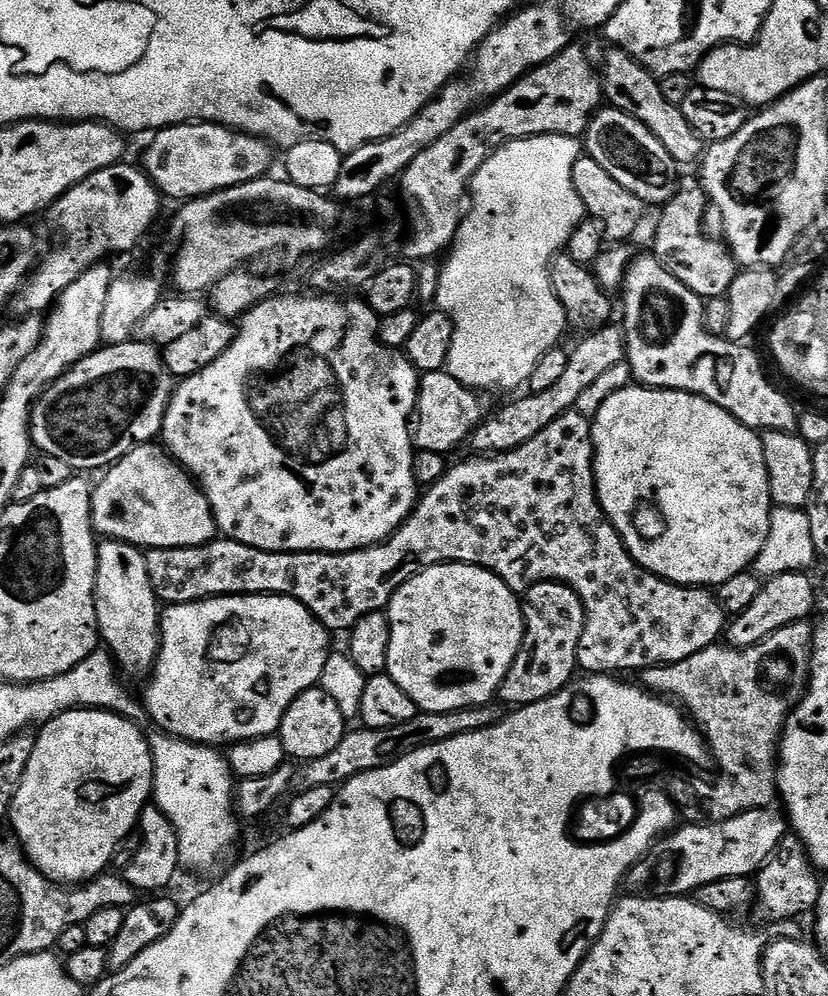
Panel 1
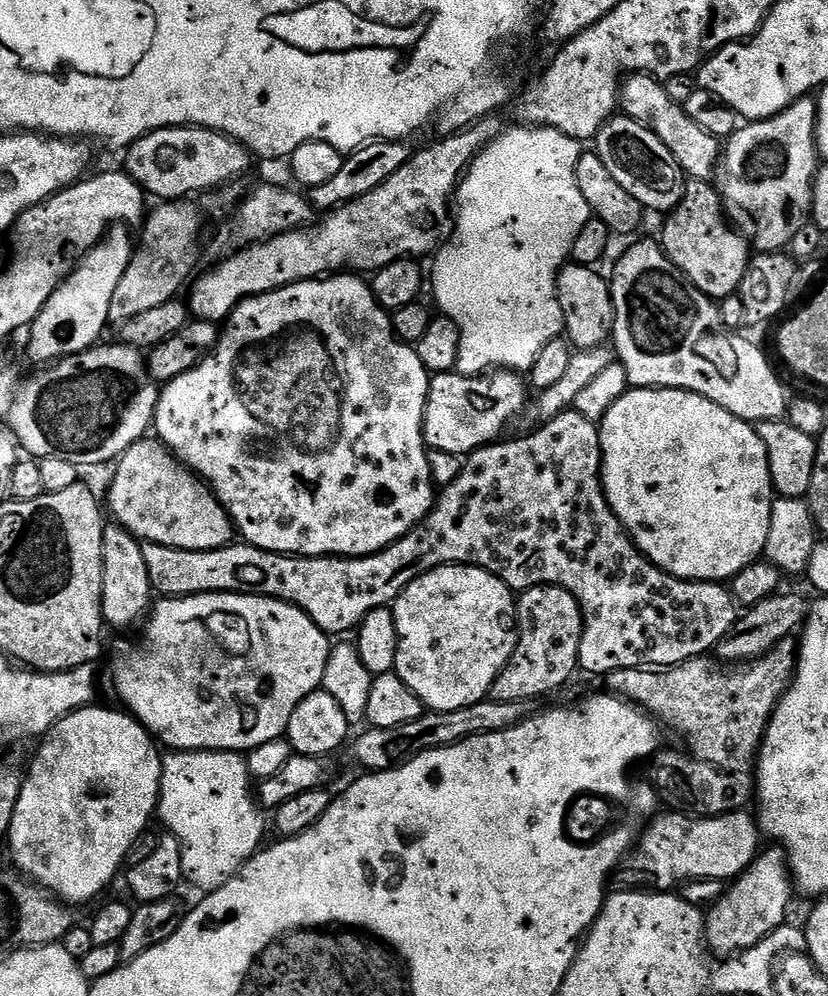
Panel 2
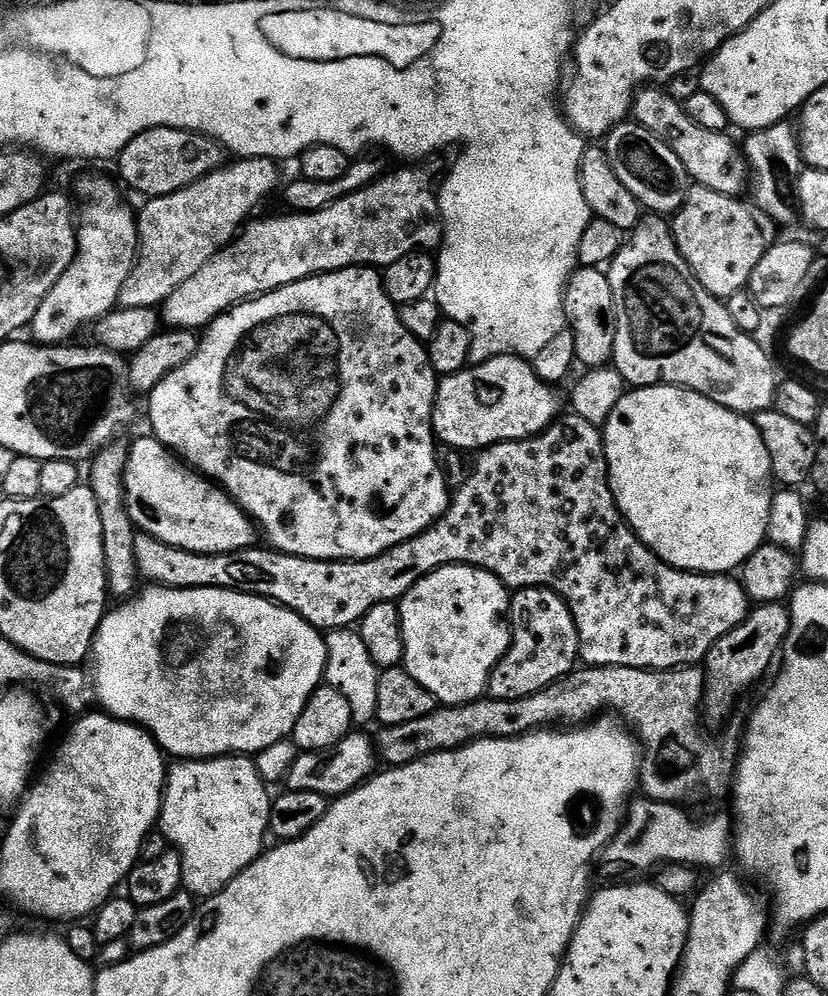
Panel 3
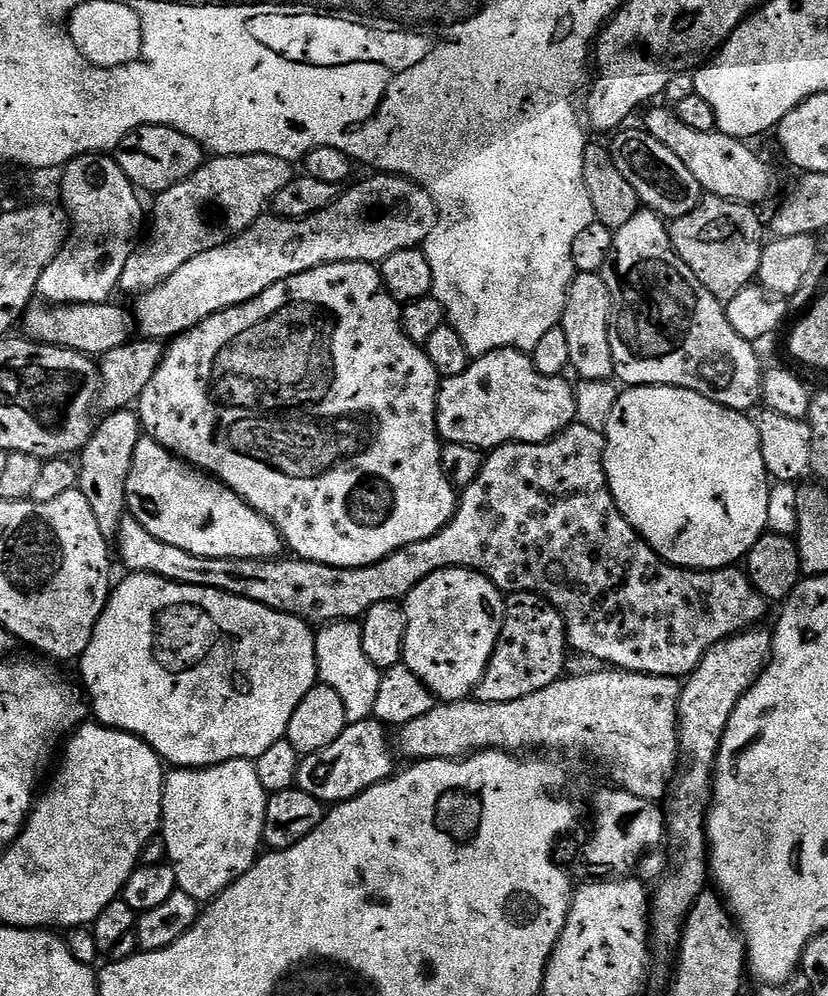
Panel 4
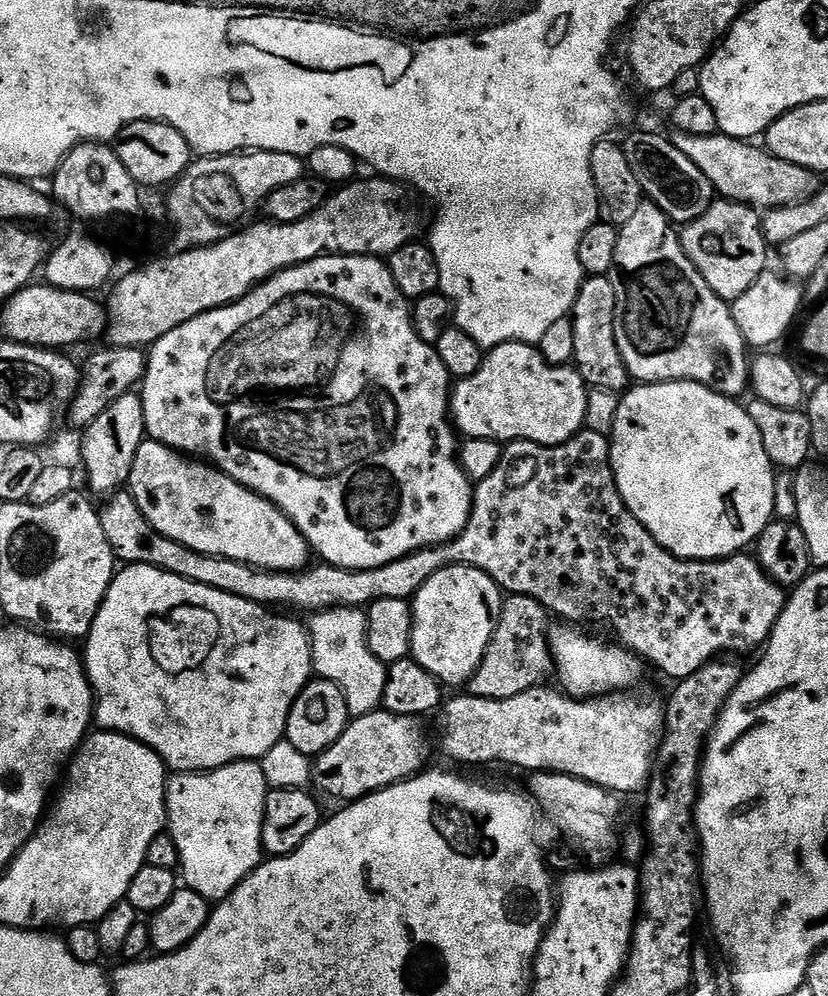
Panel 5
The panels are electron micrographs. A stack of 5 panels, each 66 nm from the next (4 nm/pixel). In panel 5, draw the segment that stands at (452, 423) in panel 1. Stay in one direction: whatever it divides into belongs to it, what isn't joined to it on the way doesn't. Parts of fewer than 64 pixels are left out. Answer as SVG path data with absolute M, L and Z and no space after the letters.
M512 340L491 349L473 376L455 381L450 416L455 431L464 438L525 440L549 448L582 431L589 391L575 367L546 362L539 347Z

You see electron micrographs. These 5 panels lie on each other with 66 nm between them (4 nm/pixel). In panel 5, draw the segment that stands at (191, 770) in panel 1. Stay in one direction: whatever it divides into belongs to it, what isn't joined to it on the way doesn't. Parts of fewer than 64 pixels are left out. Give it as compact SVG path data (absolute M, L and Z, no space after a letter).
M287 738L279 740L259 763L255 760L235 760L211 772L182 772L173 775L164 789L168 811L166 832L174 838L174 846L178 846L178 872L183 887L202 894L202 898L209 902L219 902L229 896L262 862L262 822L270 785L272 788L307 789L311 778L312 760L303 756Z

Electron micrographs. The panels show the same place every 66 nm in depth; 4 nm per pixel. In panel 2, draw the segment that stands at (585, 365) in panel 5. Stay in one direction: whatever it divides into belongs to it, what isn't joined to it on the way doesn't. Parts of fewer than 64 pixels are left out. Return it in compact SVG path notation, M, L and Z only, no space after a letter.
M565 263L556 275L556 301L562 306L564 332L573 349L598 348L609 343L616 311L609 281L596 273L595 267L586 264Z

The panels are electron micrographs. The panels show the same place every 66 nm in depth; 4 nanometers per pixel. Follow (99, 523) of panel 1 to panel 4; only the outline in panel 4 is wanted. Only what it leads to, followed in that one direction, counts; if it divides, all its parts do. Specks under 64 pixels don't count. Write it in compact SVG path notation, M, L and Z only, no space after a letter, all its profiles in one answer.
M141 438L134 450L134 462L130 466L130 478L126 482L126 498L127 511L138 522L142 522L142 526L146 526L146 530L150 530L154 538L170 546L178 546L178 550L186 550L195 556L270 560L279 557L286 548L278 529L261 512L251 508L237 492L230 490L207 472L192 467L187 460L181 460L151 438Z

